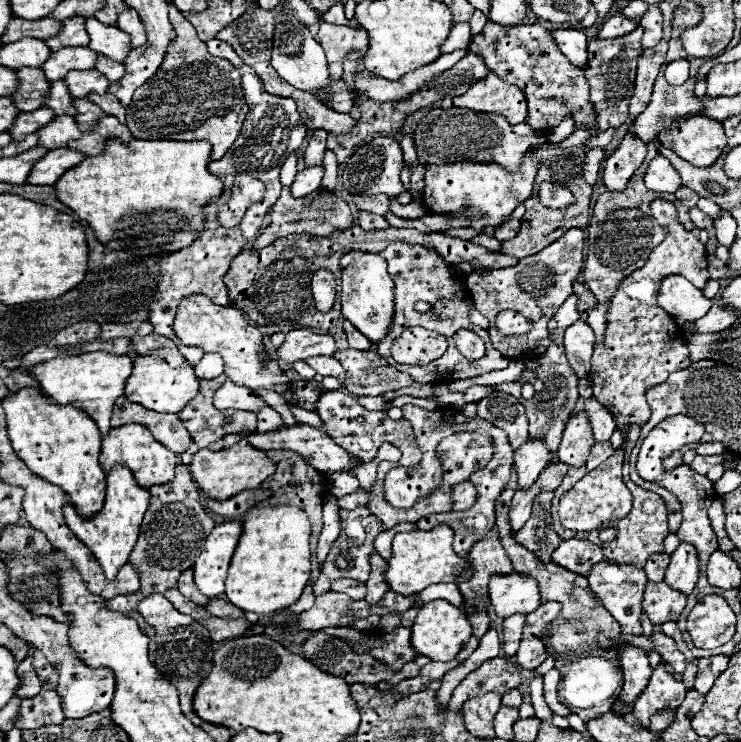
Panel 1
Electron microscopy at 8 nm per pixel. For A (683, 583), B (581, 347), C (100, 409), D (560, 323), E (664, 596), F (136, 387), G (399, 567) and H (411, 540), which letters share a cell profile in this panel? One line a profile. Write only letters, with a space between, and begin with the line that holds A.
A
B
C
D
E
F
G H

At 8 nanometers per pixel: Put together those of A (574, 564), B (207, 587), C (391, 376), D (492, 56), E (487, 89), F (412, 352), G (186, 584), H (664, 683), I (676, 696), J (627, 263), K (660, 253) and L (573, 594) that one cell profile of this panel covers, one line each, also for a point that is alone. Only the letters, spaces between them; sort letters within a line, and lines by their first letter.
A
B
C
D
E
F
G
H I
J
K
L

